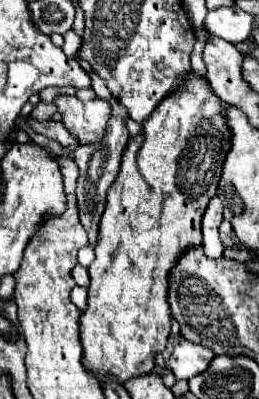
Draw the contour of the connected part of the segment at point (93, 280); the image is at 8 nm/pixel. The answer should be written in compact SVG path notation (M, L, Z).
M196 73L188 75L184 91L176 91L152 111L142 123L144 131L138 137L130 137L122 155L122 165L116 181L112 183L106 199L106 211L100 221L100 235L94 247L96 259L88 267L88 309L82 313L82 347L84 365L100 379L114 375L122 383L134 375L154 371L154 355L166 347L170 335L170 311L168 311L168 271L174 267L180 251L202 243L200 219L208 201L216 195L220 181L220 167L228 151L228 129L220 115L222 103L208 87L206 79Z

